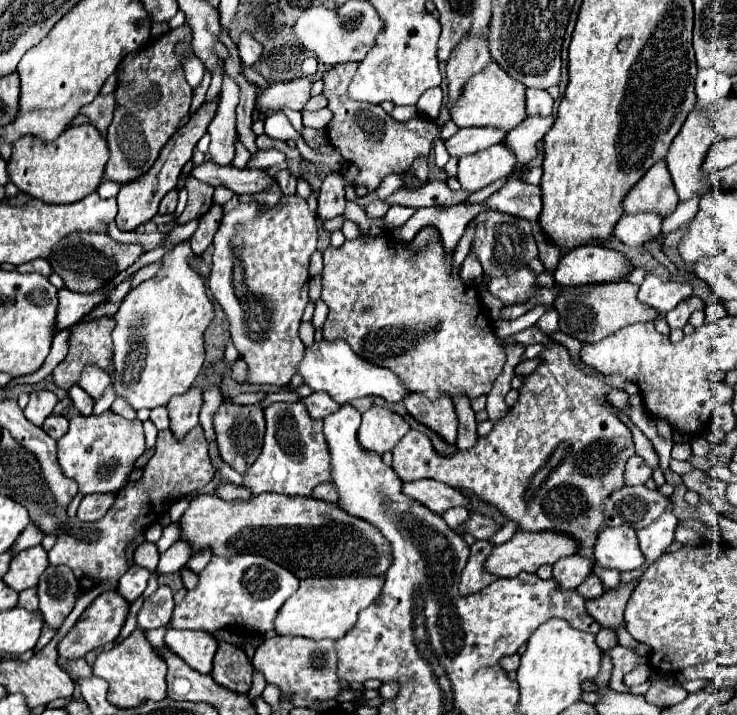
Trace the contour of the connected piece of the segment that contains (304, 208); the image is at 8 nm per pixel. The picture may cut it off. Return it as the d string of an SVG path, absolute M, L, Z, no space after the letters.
M283 196L275 210L261 214L261 208L255 204L237 204L227 212L219 224L219 230L213 238L213 266L209 276L209 288L215 300L227 314L231 324L231 340L247 360L249 372L243 384L249 386L285 386L291 376L297 372L297 366L303 358L303 344L297 336L303 310L309 302L307 284L309 284L309 256L317 246L317 218L309 210L307 202L301 196Z

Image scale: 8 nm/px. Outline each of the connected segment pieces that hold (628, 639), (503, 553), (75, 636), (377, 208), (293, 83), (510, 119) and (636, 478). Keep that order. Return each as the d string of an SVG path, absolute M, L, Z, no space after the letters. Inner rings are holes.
M625 622L621 624L617 632L618 643L626 648L635 649L639 642L633 639L633 637L627 632L625 628Z
M523 532L523 536L513 534L511 540L507 540L501 546L495 546L485 562L485 570L497 578L511 578L519 572L537 572L543 564L555 564L559 558L571 556L577 550L577 542L571 536L559 536L557 532Z
M115 590L103 592L101 596L97 596L85 608L85 612L77 620L77 624L59 640L59 644L57 644L59 656L65 658L65 660L75 660L75 658L83 658L89 650L95 650L95 648L101 648L105 644L111 644L119 636L127 614L129 614L129 602L127 600L121 600L121 596Z
M375 199L371 201L364 210L369 218L381 218L381 216L385 216L388 208L389 205L384 199Z
M295 78L289 82L275 82L265 92L261 92L257 108L265 110L303 110L307 100L311 98L311 80L309 78Z
M491 62L489 68L475 74L467 82L467 88L463 90L463 100L459 100L459 104L451 110L451 120L459 128L493 126L497 130L509 132L509 130L517 128L525 118L527 118L525 86L521 82L515 82L515 78L507 76L507 72L503 72L495 62Z
M633 456L625 468L625 484L629 484L629 486L645 484L651 478L651 474L653 474L653 470L643 462L643 458Z

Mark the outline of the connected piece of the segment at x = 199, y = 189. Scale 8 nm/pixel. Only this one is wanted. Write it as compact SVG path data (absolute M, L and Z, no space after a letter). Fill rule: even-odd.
M187 178L185 188L189 190L189 200L187 200L187 208L176 220L180 225L199 218L213 204L213 186L211 184L203 184L203 182L195 180L195 178ZM201 206L203 206L203 212L201 212Z

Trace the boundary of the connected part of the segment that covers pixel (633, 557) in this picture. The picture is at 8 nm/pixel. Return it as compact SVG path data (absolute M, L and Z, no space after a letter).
M627 526L603 528L595 544L595 560L603 568L615 568L619 572L639 568L643 564L643 554L637 532Z

